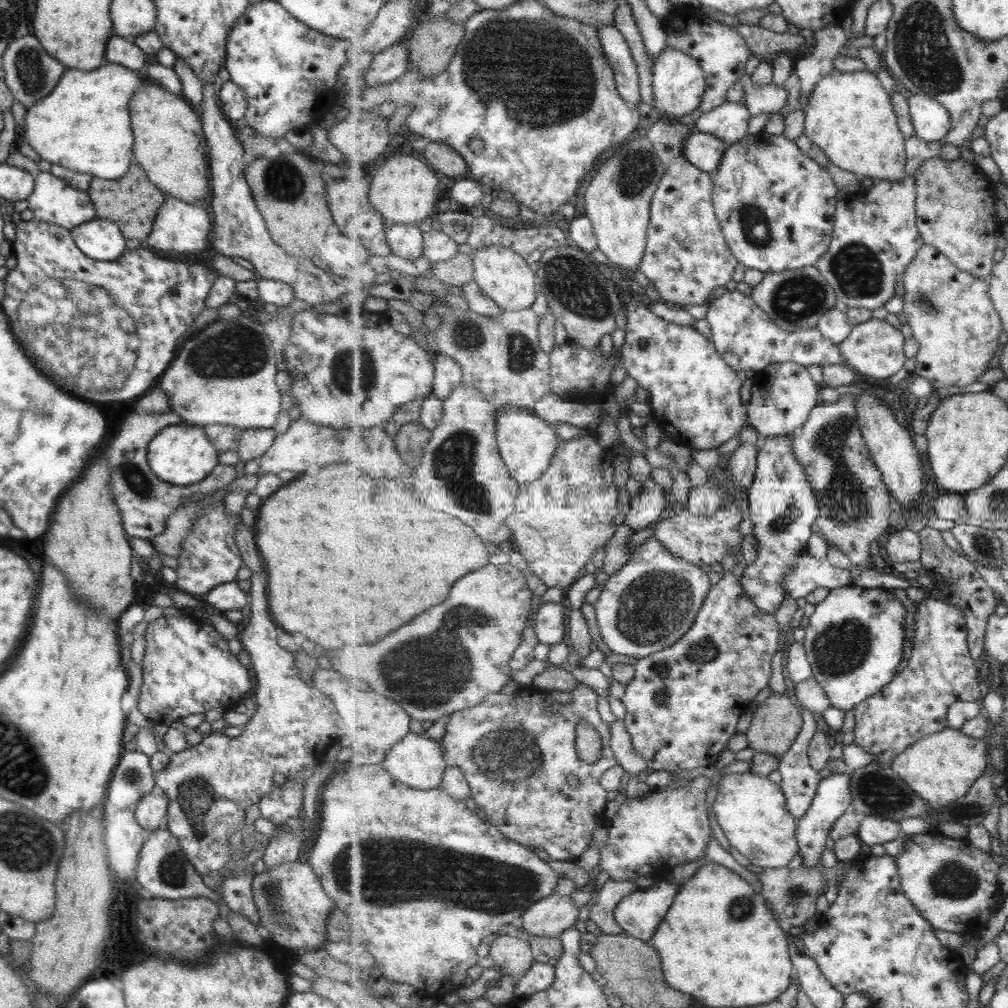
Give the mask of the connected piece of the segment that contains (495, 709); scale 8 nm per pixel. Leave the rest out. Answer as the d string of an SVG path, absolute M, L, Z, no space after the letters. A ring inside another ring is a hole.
M580 682L571 692L572 703L559 705L549 698L549 692L539 694L537 708L531 710L531 694L513 692L509 696L493 693L487 696L481 704L457 711L449 716L446 723L446 733L440 739L444 747L444 757L448 766L454 764L465 773L472 790L472 798L484 810L486 818L493 823L507 838L521 843L530 850L541 848L553 861L576 863L577 858L589 848L593 840L593 830L597 828L597 820L605 820L607 806L607 791L601 786L600 780L606 770L612 769L618 763L612 749L612 725L605 723L597 710L596 690ZM581 719L601 733L602 760L587 764L575 750L577 725ZM575 775L580 783L574 787L568 778Z

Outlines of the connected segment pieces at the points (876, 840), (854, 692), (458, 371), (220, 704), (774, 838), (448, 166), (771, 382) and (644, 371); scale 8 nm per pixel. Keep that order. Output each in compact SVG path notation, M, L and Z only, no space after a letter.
M864 815L857 834L863 843L869 846L873 844L885 844L891 840L897 840L901 836L902 826L899 821L880 816Z
M855 584L843 586L840 589L830 589L829 594L820 603L815 605L815 612L809 617L809 624L805 629L804 645L806 653L811 662L811 667L814 670L814 677L817 682L825 689L832 706L840 708L841 710L855 709L860 702L867 701L869 697L880 693L884 686L887 686L895 677L899 664L903 662L903 646L905 646L905 616L907 616L907 609L903 603L897 599L891 589L883 588L863 588Z
M443 353L437 354L432 396L445 401L454 392L455 387L462 383L464 383L464 374L461 365L453 357Z
M200 607L189 608L189 620L151 621L144 632L145 646L142 658L142 684L139 688L137 710L152 725L169 725L191 714L203 714L211 708L220 708L222 714L233 711L242 704L251 690L247 667L239 664L235 654L229 651L226 640L213 628L209 615Z
M756 772L731 773L724 775L717 788L717 795L712 804L712 812L721 826L728 842L751 864L762 868L783 868L800 852L797 840L798 818L788 809L788 798L780 785L771 782L767 775Z
M431 141L427 143L423 154L429 164L439 173L455 179L467 177L468 163L460 152L447 143Z
M796 362L773 363L753 376L755 390L748 405L749 423L763 440L781 435L793 436L809 421L809 416L821 403L821 385L815 382L808 367Z
M631 300L626 305L627 329L621 347L622 362L630 377L650 393L648 404L651 418L675 443L699 450L716 449L725 444L747 425L745 405L741 400L743 380L737 371L719 354L711 338L699 334L693 326L685 326L663 320L649 307Z

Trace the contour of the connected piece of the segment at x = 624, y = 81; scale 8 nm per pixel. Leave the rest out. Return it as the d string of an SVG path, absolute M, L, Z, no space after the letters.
M601 27L600 42L604 44L605 55L616 73L616 87L631 107L642 101L640 74L624 34L617 27Z

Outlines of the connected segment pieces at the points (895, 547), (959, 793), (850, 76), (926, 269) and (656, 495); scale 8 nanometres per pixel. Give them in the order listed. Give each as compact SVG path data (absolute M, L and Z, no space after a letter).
M907 529L893 533L882 544L882 552L889 562L923 561L923 550L920 535Z
M947 727L909 746L897 756L891 767L932 808L940 810L945 804L963 798L975 781L990 770L990 749L987 739L973 738L960 729Z
M835 69L824 76L813 89L810 101L804 106L806 129L804 134L813 139L828 155L832 164L843 170L853 172L856 176L873 177L876 181L885 180L893 184L903 180L906 173L906 136L900 129L892 97L883 88L881 80L869 70L841 72Z
M924 244L908 266L902 284L905 290L902 295L903 313L912 329L912 336L920 342L913 373L927 378L936 389L963 387L977 382L979 376L995 364L995 350L1004 345L1003 336L1006 336L1004 321L990 297L989 281L961 270L936 246Z
M650 477L640 489L642 492L632 497L630 509L624 514L624 524L634 532L653 526L670 514L669 491L664 486Z

